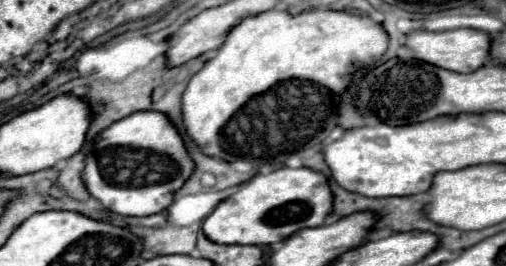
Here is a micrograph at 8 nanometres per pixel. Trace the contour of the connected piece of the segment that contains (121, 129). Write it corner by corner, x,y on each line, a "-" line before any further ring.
133,113
133,117
123,117
103,129
93,139
93,151
85,159
81,179
91,197
95,197
105,209
125,215
125,217
143,217
167,209
173,203
173,193
189,179
193,173
193,161
189,159
183,139
177,129
169,123
163,113

